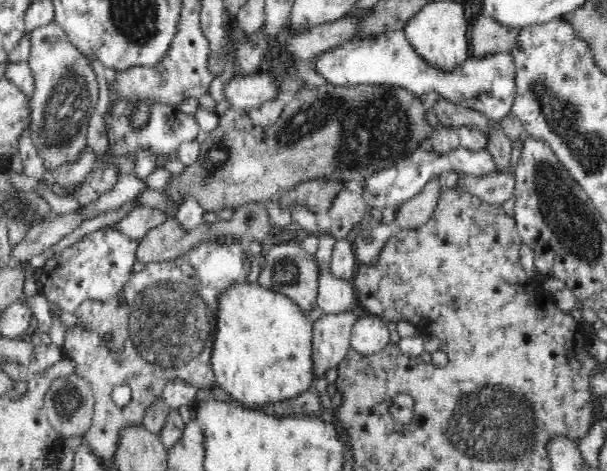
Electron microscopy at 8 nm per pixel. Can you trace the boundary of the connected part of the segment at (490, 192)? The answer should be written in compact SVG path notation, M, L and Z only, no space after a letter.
M500 172L483 177L459 173L457 184L462 185L466 191L475 193L486 203L502 205L513 197L515 179L509 174Z

